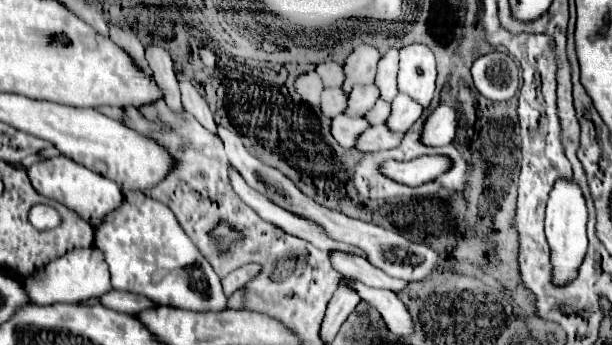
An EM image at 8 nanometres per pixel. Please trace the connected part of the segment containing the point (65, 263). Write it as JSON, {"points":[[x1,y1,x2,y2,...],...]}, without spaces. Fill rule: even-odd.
{"points":[[98,247,70,251,60,259,54,259,44,267,40,281,26,281,24,287,36,305,52,305,52,303,82,303,88,299,100,299,100,295,112,291,110,271,104,261,104,253]]}

